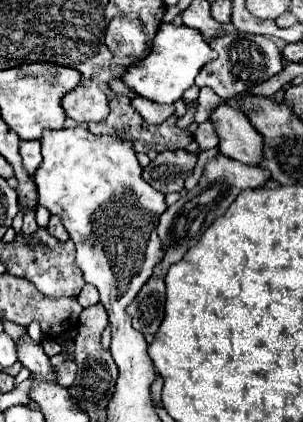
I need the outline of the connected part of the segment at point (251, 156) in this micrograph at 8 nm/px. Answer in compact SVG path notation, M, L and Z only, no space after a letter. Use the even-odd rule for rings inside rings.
M220 103L212 111L210 121L220 139L220 153L250 165L258 165L262 161L262 137L252 129L252 123L244 113L228 103Z

